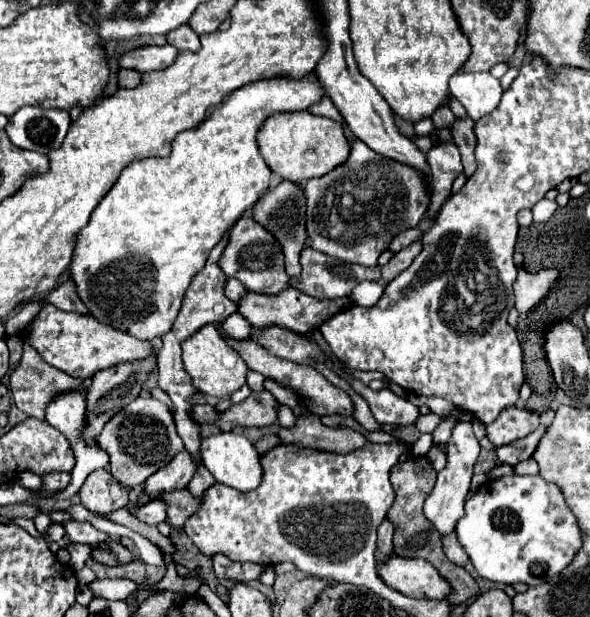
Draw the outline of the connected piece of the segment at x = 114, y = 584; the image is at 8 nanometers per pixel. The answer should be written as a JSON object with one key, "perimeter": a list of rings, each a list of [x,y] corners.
{"perimeter":[[[106,579],[94,581],[88,585],[96,597],[104,597],[110,601],[124,601],[128,595],[136,591],[136,583],[130,579]]]}

